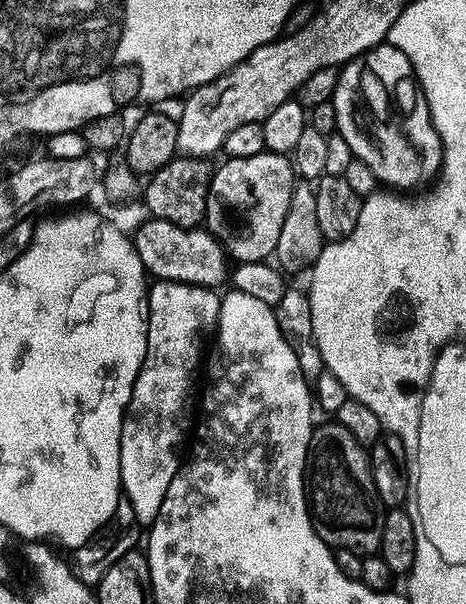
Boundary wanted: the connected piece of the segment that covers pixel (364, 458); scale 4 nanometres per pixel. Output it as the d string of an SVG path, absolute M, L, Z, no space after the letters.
M313 434L310 438L308 466L304 474L304 495L308 497L308 513L318 538L322 538L322 542L326 542L329 548L350 550L354 554L368 558L371 557L371 552L373 555L380 551L386 509L380 503L372 481L372 462L369 449L365 445L359 444L350 435L339 435Z

